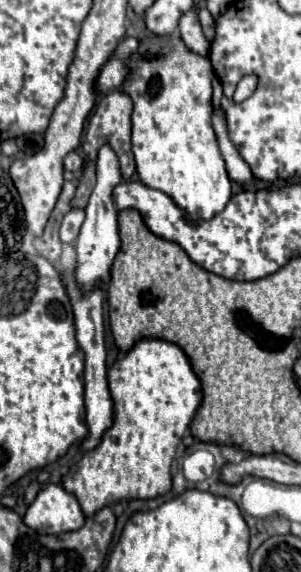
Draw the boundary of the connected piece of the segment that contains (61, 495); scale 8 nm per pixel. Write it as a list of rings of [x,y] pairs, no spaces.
[[[47,484],[35,496],[23,516],[23,524],[41,534],[63,534],[79,530],[85,522],[77,498],[59,484]]]

